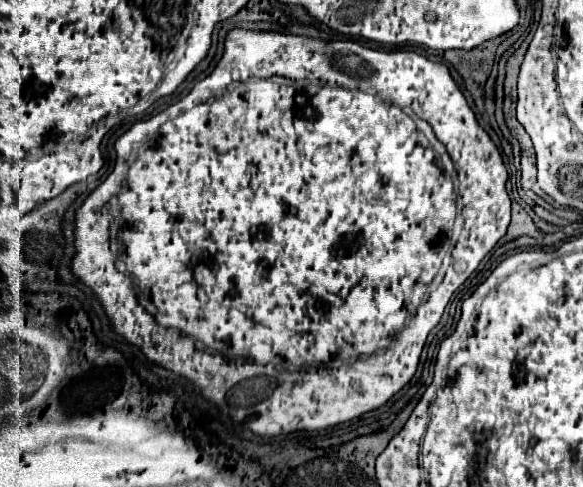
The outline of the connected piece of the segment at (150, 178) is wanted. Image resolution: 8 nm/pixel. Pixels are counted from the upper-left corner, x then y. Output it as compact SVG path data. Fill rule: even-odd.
M231 29L231 31L229 31L229 33L227 33L227 37L225 37L225 53L223 53L223 57L221 57L221 61L219 61L219 65L217 65L217 67L215 67L215 69L213 69L213 71L211 71L211 73L209 73L209 75L207 75L207 76L205 76L205 77L204 77L204 78L202 78L202 79L200 79L200 80L199 80L199 81L197 81L197 83L196 83L196 84L195 84L195 85L194 85L194 87L193 87L193 88L192 88L192 89L191 89L191 91L190 91L190 92L189 92L189 93L188 93L188 94L187 94L187 95L186 95L186 96L185 96L185 97L184 97L184 98L182 98L182 99L181 99L181 102L180 102L180 103L175 103L175 105L173 105L173 109L174 109L174 110L173 110L173 112L171 112L171 113L168 113L168 112L165 112L165 113L163 113L163 112L162 112L162 114L161 114L161 113L160 113L160 114L156 114L156 115L153 115L153 116L155 116L155 117L152 117L152 118L150 118L150 119L146 119L146 120L144 120L144 119L143 119L143 120L140 120L140 121L138 121L138 122L136 122L136 123L135 123L135 124L134 124L134 125L133 125L133 126L132 126L132 128L130 128L130 129L129 129L129 130L128 130L128 131L126 131L126 132L125 132L125 133L124 133L124 135L121 135L121 136L120 136L120 137L119 137L119 138L118 138L118 139L117 139L117 141L116 141L116 142L115 142L115 145L114 145L114 148L115 148L115 151L116 151L116 154L117 154L117 157L116 157L116 161L115 161L115 166L114 166L114 169L113 169L113 171L112 171L112 172L111 172L111 173L110 173L110 174L109 174L109 175L108 175L108 177L107 177L107 178L106 178L106 180L105 180L105 181L104 181L104 182L103 182L103 183L102 183L102 184L101 184L101 185L99 185L99 186L98 186L98 187L97 187L97 188L96 188L96 189L95 189L95 190L94 190L94 191L92 191L92 192L91 192L91 193L90 193L90 194L89 194L89 195L88 195L88 196L87 196L87 198L86 198L86 199L85 199L85 201L84 201L84 202L83 202L83 204L82 204L82 206L81 206L81 207L80 207L80 208L79 208L79 209L78 209L78 210L77 210L77 212L76 212L76 215L75 215L75 226L76 226L76 229L75 229L75 253L73 253L73 255L71 255L71 261L69 261L69 271L71 271L71 273L73 273L73 275L75 275L75 277L77 277L77 279L79 279L79 281L81 281L81 283L83 283L83 285L87 285L87 287L89 287L89 289L91 289L91 291L93 291L93 295L95 295L95 299L97 299L97 301L99 301L99 303L101 303L101 305L103 305L103 311L105 311L105 315L107 315L107 319L109 319L109 323L111 323L111 327L113 327L113 331L115 331L115 333L117 333L117 335L121 335L121 337L125 337L125 341L129 341L129 343L131 343L131 345L137 345L137 347L139 347L139 349L141 349L141 351L143 351L143 353L145 353L145 357L147 357L147 359L149 359L149 361L151 361L151 363L155 363L155 365L159 365L159 367L163 367L163 369L167 369L167 371L173 371L173 373L177 373L177 375L181 375L181 377L185 377L185 379L189 379L189 381L191 381L191 383L193 383L193 387L195 387L195 391L197 391L197 393L201 393L201 395L203 395L203 399L205 399L205 401L209 401L209 403L213 403L213 405L219 405L219 411L221 411L221 413L223 413L223 415L227 415L227 417L231 417L231 419L233 419L233 421L245 421L245 423L247 423L247 425L245 425L245 427L247 427L247 429L249 429L249 431L251 431L251 433L255 433L255 435L259 435L259 437L277 437L277 435L289 435L289 433L297 433L297 431L323 431L323 429L329 429L329 427L335 427L335 425L339 425L339 423L347 423L347 421L351 421L351 419L355 419L355 417L359 417L359 415L363 415L363 413L369 413L369 411L375 411L375 409L379 409L379 407L383 407L383 405L385 405L385 403L387 403L387 401L389 401L389 399L391 399L391 397L393 397L393 395L395 395L395 393L397 393L397 391L399 391L399 389L401 389L401 387L403 387L403 385L407 385L407 383L409 383L409 381L411 381L411 377L413 377L413 375L415 375L415 369L417 369L417 365L419 365L419 357L421 357L421 351L423 351L423 345L425 345L425 339L427 339L427 335L429 335L429 331L431 331L431 329L433 329L433 327L435 327L435 325L437 325L437 323L439 323L439 319L441 319L441 315L443 315L443 314L444 314L444 311L445 311L445 305L447 305L447 301L449 301L449 297L451 297L451 295L453 295L453 291L455 291L455 289L457 289L457 287L459 287L459 285L461 285L461 283L463 283L463 281L465 281L465 279L467 279L467 277L469 277L469 275L471 275L471 273L473 273L473 271L475 271L475 269L477 269L477 265L479 265L479 263L481 263L481 259L483 259L483 257L485 257L485 255L487 255L487 253L489 253L489 251L491 251L491 249L493 249L493 247L495 247L495 243L497 243L497 241L499 241L499 239L501 239L501 237L503 237L503 235L505 235L505 233L507 233L507 225L509 225L509 221L511 221L511 199L509 199L509 195L507 195L507 191L505 191L505 181L507 181L507 169L505 169L505 165L503 165L503 157L501 157L501 153L499 153L499 149L497 149L497 147L495 147L495 143L493 143L493 141L491 141L491 137L489 137L489 135L487 135L487 133L485 133L485 131L483 131L483 127L481 127L481 125L479 125L479 123L477 123L477 119L475 119L475 115L473 115L473 111L471 111L471 109L469 109L469 105L467 105L467 101L465 101L465 97L463 97L463 93L461 93L461 89L459 89L459 87L457 87L457 83L455 83L455 81L453 81L453 77L451 77L451 75L449 75L449 69L447 69L447 67L445 67L445 65L439 65L439 63L433 63L433 61L429 61L429 59L425 59L425 57L421 57L421 55L417 55L417 53L413 53L413 51L377 51L377 49L369 49L369 47L366 47L366 46L364 46L364 45L363 45L363 44L362 44L362 43L361 43L361 42L359 42L359 41L353 41L353 40L352 40L352 41L351 41L351 40L349 40L349 39L344 39L344 40L338 40L338 41L327 41L327 39L315 39L315 37L307 37L307 35L291 35L291 33L281 33L281 31L249 31L249 29ZM411 116L418 116L418 117L419 117L419 118L420 118L420 117L421 117L421 119L425 119L425 121L427 121L427 123L429 123L429 125L431 125L431 127L433 127L433 129L432 129L432 130L433 130L433 131L435 131L435 135L437 135L437 139L439 139L439 141L441 141L441 143L445 143L445 147L447 147L447 151L449 151L449 154L448 154L448 153L447 153L447 151L446 151L446 149L445 149L445 148L444 148L444 151L443 151L443 153L442 153L442 154L441 154L441 156L440 156L440 160L441 160L441 162L442 162L442 163L439 163L439 161L437 161L437 153L435 153L435 151L433 151L433 149L425 149L425 145L421 145L421 133L420 133L420 132L418 132L418 131L417 131L417 130L416 130L416 127L415 127L415 124L414 124L414 120L413 120L413 119L411 119ZM145 138L149 138L149 141L147 141L147 143L145 143L145 145L147 145L147 147L145 147L145 149L143 149L143 151L141 151L141 155L139 155L139 157L137 157L137 161L135 161L135 163L133 163L133 165L131 165L131 167L129 167L129 164L128 164L128 163L127 163L127 160L128 160L128 157L129 157L129 152L128 152L128 151L129 151L129 150L134 150L134 149L135 149L135 150L137 150L137 149L138 149L138 145L139 145L139 144L141 144L141 143L143 143L143 140L144 140L144 139L145 139ZM455 169L457 169L457 175L459 175L459 179L461 179L461 193L459 193L459 195L461 195L461 201L463 201L463 217L465 217L465 225L463 225L463 231L461 231L461 235L459 235L459 239L457 239L457 243L455 243L455 247L453 247L453 263L451 263L451 259L450 259L450 257L449 257L449 258L447 258L447 251L449 251L449 245L451 245L451 239L449 239L449 235L451 235L451 231L453 231L453 219L455 219L455 195L453 195L453 179L451 179L451 176L452 176L452 177L453 177L453 178L454 178L454 187L455 187L455 190L456 190L456 191L457 191L457 192L458 192L458 191L459 191L459 185L460 185L460 182L459 182L459 180L458 180L458 177L457 177L457 175L456 175L456 172L455 172ZM116 195L117 195L117 201L119 201L119 215L117 215L117 217L119 217L119 219L121 219L121 221L123 221L123 223L125 223L125 229L121 229L121 231L119 231L119 233L117 233L117 245L119 245L119 261L121 261L121 263L123 263L123 265L125 265L125 273L127 273L127 275L129 275L129 277L131 277L131 281L133 281L133 285L135 285L135 287L137 287L137 291L139 291L139 295L145 295L145 291L147 291L147 287L149 287L149 297L151 297L151 301L153 301L153 303L155 303L155 307L157 307L157 315L159 315L159 317L161 317L161 321L169 321L169 325L167 325L167 327L169 327L169 329L175 329L175 331L167 331L167 327L159 327L159 325L157 325L157 323L155 323L155 319L151 319L151 317L149 317L149 315L147 315L147 313L145 313L145 311L143 311L143 307L139 307L139 305L137 305L137 303L135 303L135 291L131 291L131 281L129 281L129 279L127 279L127 275L123 275L123 273L117 273L117 271L115 271L115 267L113 267L113 263L115 263L115 261L117 261L117 259L118 259L118 257L117 257L117 255L115 255L115 253L114 253L114 252L113 252L113 251L112 251L112 250L111 250L111 248L110 248L110 233L109 233L109 228L110 228L110 225L111 225L111 223L112 223L112 222L113 222L113 221L114 221L114 218L115 218L115 217L114 217L114 216L112 216L112 215L111 215L111 214L110 214L110 210L111 210L111 205L110 205L110 200L111 200L111 198L112 198L112 197L113 197L113 196L116 196ZM177 331L179 331L179 333L183 333L183 335L185 335L185 337L189 337L189 339L191 339L191 341L201 341L201 343L203 343L203 345L205 345L205 347L209 347L209 349L213 349L213 351L217 351L217 353L225 353L225 355L235 355L235 357L241 357L241 359L227 359L227 357L211 357L211 351L203 351L203 349L201 349L201 351L199 351L199 349L197 349L197 343L187 343L187 339L185 339L185 337L183 337L183 335L179 335L179 333L177 333ZM279 359L281 359L281 361L285 361L285 363L287 363L287 365L293 365L293 367L301 367L301 365L309 365L309 367L313 367L313 369L325 369L325 371L323 371L323 375L319 375L319 373L317 373L317 375L309 375L309 373L301 373L301 371L289 371L289 381L287 381L287 369L285 369L285 367L263 367L263 365L267 365L267 363L275 363L275 361L279 361ZM245 409L251 409L251 413L249 413L249 421L247 421L247 413L243 413L243 411L245 411Z

